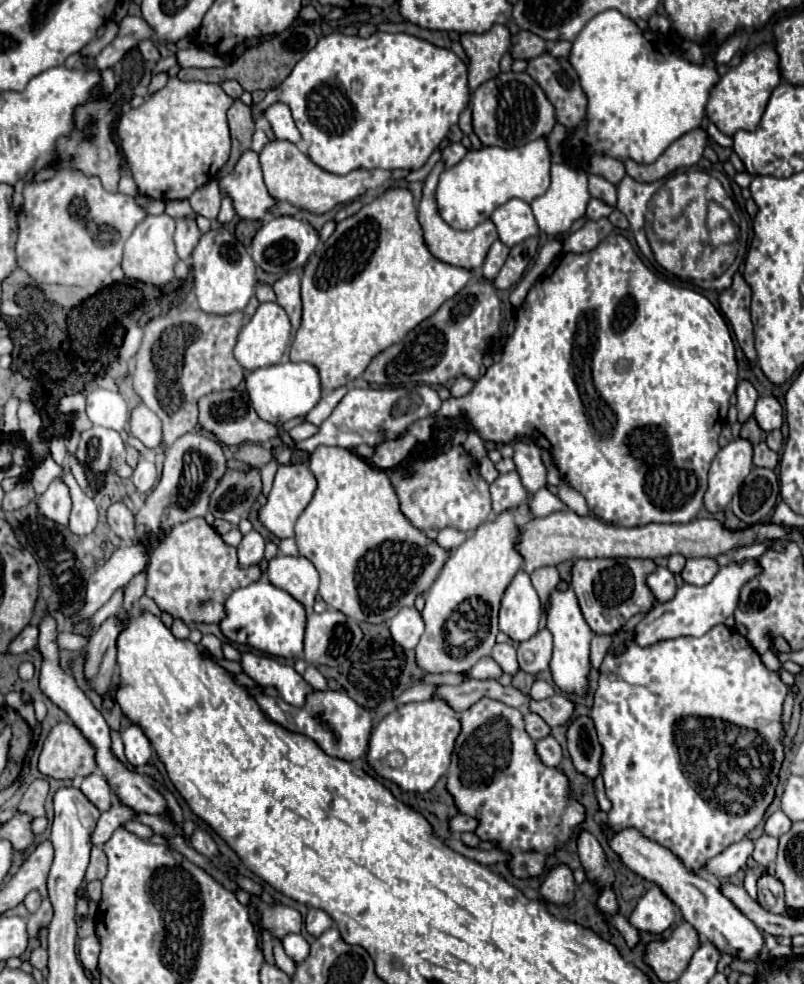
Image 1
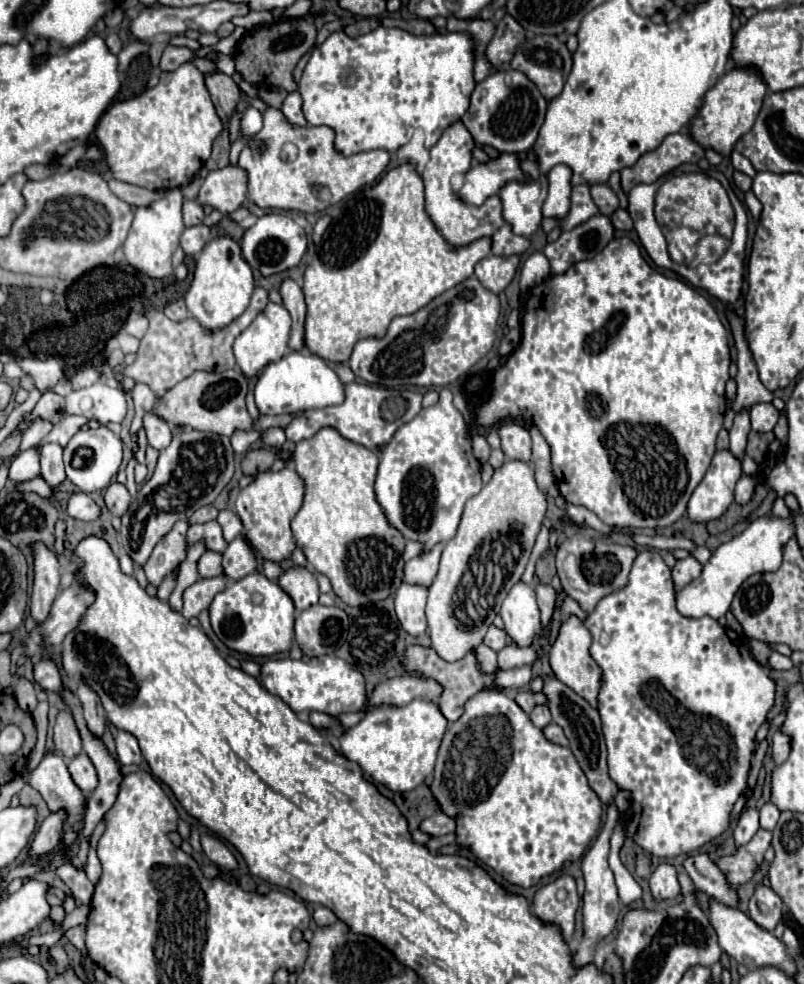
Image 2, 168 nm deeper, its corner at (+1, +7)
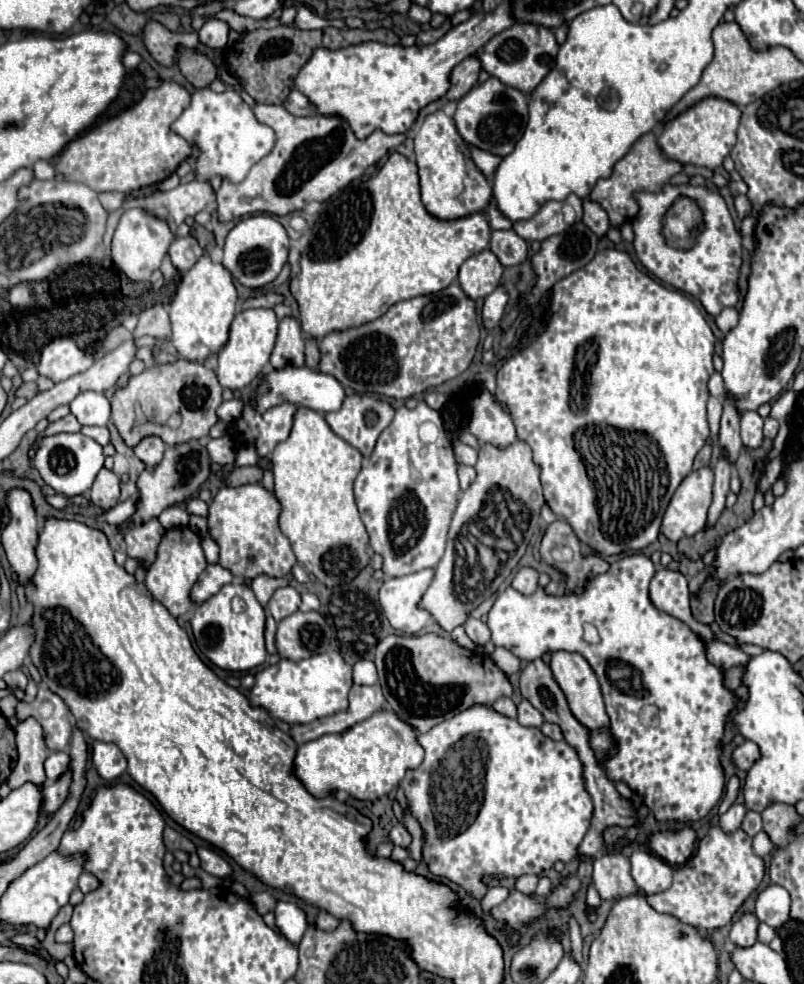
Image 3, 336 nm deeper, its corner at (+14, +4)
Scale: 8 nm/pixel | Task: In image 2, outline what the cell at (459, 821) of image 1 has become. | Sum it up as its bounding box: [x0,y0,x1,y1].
[419,812,455,836]

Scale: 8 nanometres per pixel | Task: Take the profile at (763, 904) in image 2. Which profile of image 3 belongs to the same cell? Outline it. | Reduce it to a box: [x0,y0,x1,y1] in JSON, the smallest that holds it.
[730,913,758,947]

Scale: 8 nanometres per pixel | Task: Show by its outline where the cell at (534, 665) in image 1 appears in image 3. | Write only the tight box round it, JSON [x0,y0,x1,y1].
[512,567,538,595]

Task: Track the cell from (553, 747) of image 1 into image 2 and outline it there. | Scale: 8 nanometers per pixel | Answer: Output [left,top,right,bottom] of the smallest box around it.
[543,722,569,746]

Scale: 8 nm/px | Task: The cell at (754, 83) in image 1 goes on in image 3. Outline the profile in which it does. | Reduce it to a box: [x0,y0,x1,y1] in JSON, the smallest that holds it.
[658,97,742,169]

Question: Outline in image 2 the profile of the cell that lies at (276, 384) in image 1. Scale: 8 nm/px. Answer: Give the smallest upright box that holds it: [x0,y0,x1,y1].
[255,350,345,414]

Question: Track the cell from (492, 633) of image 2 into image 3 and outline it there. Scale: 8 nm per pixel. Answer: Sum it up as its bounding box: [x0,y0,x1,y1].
[464,617,490,645]

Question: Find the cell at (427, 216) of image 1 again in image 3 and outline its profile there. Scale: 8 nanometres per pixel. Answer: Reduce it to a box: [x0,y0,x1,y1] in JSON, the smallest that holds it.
[414,111,492,221]

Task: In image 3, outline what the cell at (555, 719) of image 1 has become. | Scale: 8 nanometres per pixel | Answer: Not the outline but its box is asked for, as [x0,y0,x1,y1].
[494,697,516,717]

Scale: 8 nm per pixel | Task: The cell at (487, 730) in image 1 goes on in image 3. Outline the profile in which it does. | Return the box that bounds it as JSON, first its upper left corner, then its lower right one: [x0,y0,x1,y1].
[402,705,592,897]

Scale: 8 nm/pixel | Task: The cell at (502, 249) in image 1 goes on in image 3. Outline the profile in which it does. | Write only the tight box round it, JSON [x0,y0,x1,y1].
[490,229,528,267]

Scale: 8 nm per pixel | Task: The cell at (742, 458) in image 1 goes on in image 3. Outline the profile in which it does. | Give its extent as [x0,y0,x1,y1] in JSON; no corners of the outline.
[662,467,712,541]

